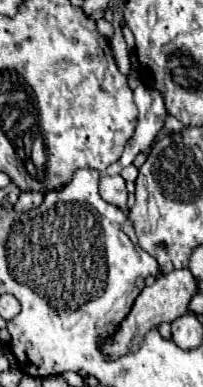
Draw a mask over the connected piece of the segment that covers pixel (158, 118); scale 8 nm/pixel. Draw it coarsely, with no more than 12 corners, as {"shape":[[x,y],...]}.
{"shape":[[138,86],[138,128],[120,160],[106,174],[118,174],[134,156],[148,150],[164,126],[162,94]]}

